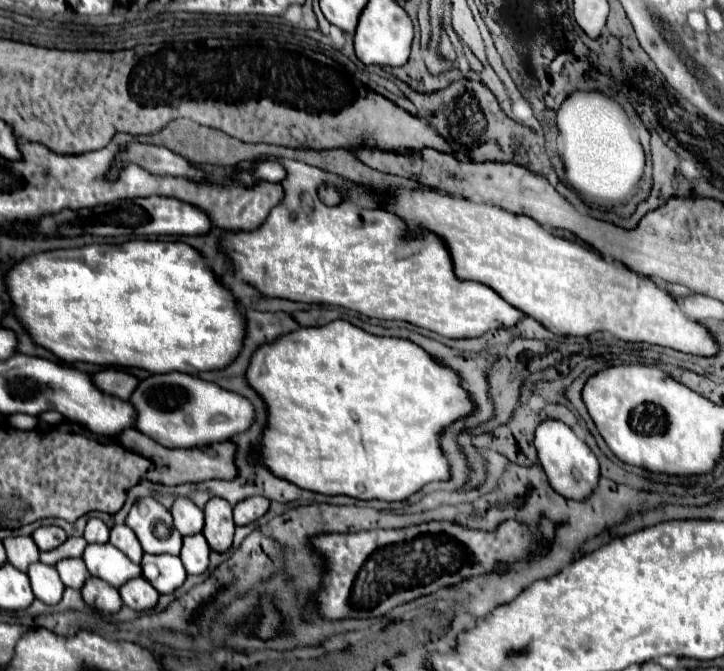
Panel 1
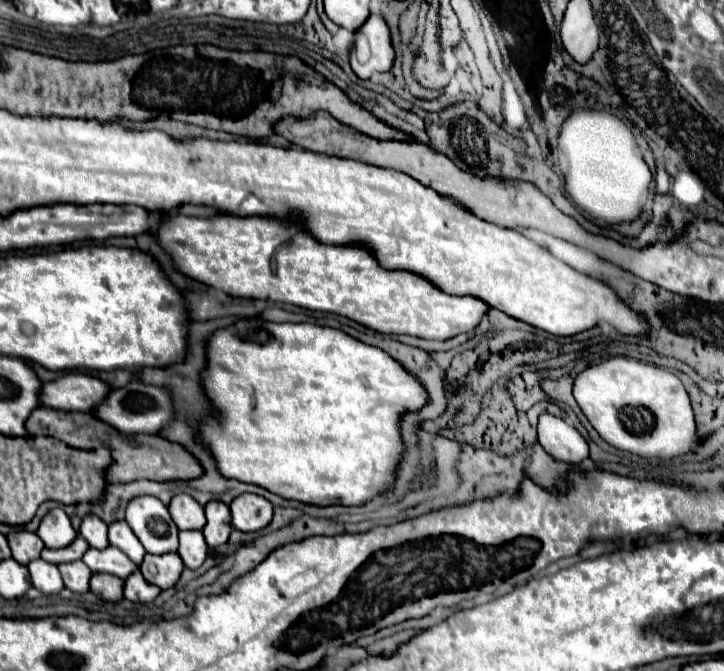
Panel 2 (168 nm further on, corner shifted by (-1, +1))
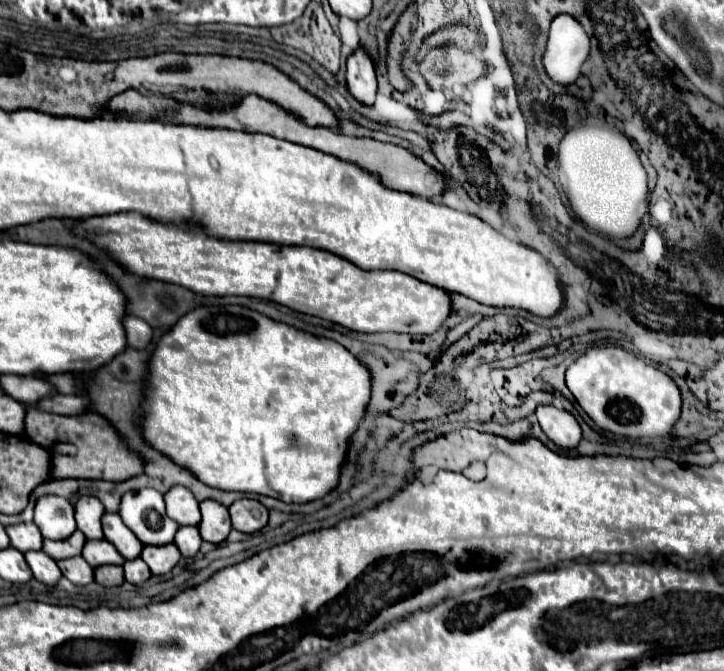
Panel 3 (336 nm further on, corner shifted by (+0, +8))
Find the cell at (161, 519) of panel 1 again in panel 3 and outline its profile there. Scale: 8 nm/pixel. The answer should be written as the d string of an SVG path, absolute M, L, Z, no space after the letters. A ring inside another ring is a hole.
M156 489L128 491L120 505L120 517L144 545L172 543L180 527L168 519L164 497Z

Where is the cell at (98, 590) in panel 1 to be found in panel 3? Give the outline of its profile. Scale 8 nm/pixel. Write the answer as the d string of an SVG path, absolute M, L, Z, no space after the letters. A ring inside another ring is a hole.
M102 565L94 569L94 579L102 587L118 587L124 583L124 571L120 565Z

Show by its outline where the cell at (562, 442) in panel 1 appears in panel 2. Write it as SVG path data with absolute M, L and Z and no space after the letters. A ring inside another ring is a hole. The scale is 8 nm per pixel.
M541 414L537 430L539 430L539 444L555 460L567 464L579 464L583 458L589 456L589 446L583 440L583 436L563 418Z

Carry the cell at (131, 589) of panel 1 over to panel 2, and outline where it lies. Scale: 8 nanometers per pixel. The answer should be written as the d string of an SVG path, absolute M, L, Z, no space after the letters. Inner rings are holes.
M135 570L125 580L125 598L131 602L153 602L161 590L147 582L141 574L141 570Z

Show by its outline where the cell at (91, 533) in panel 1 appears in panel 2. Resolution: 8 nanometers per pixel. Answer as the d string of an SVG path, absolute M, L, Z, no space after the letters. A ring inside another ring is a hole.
M85 514L85 518L81 520L81 526L79 526L79 534L89 542L91 548L103 550L103 548L109 546L107 524L95 514Z

